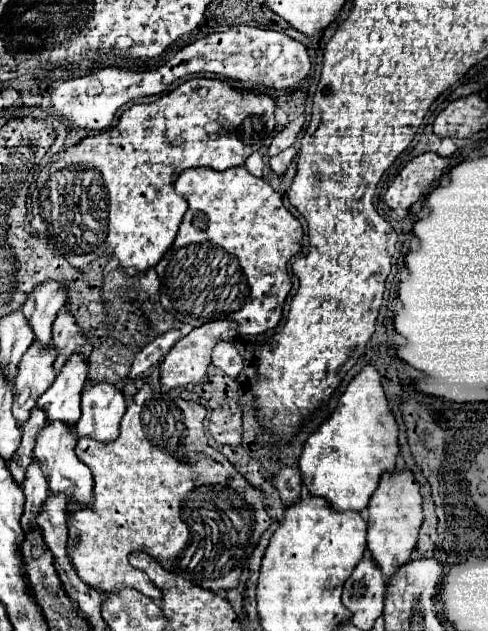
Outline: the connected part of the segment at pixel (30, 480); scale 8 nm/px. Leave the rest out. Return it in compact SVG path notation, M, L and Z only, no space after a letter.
M33 460L33 466L25 472L25 482L23 482L23 494L25 494L25 506L21 517L21 527L25 532L35 524L35 518L41 510L41 504L49 496L49 488L45 482L45 476L41 474L41 468L37 466L37 460Z

